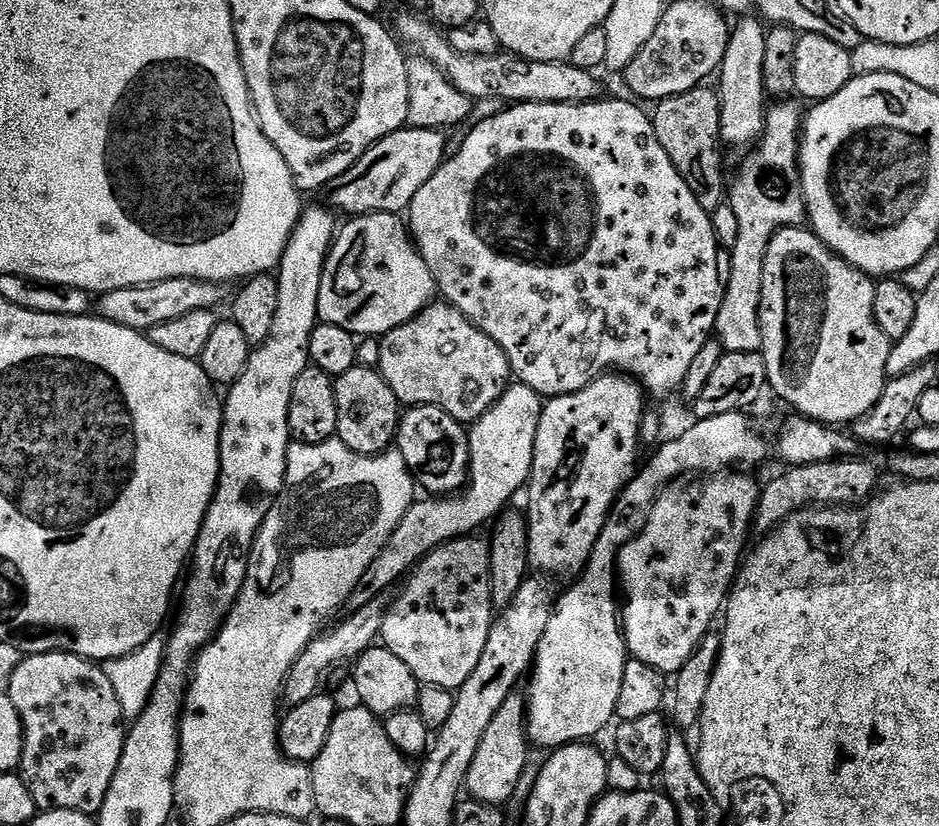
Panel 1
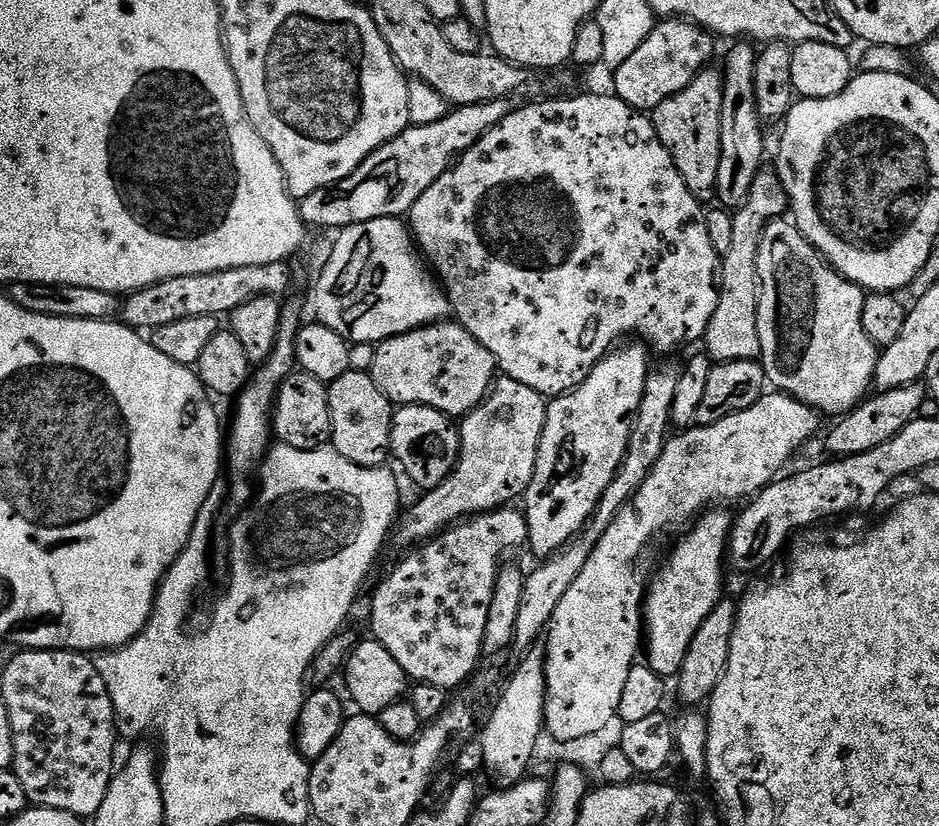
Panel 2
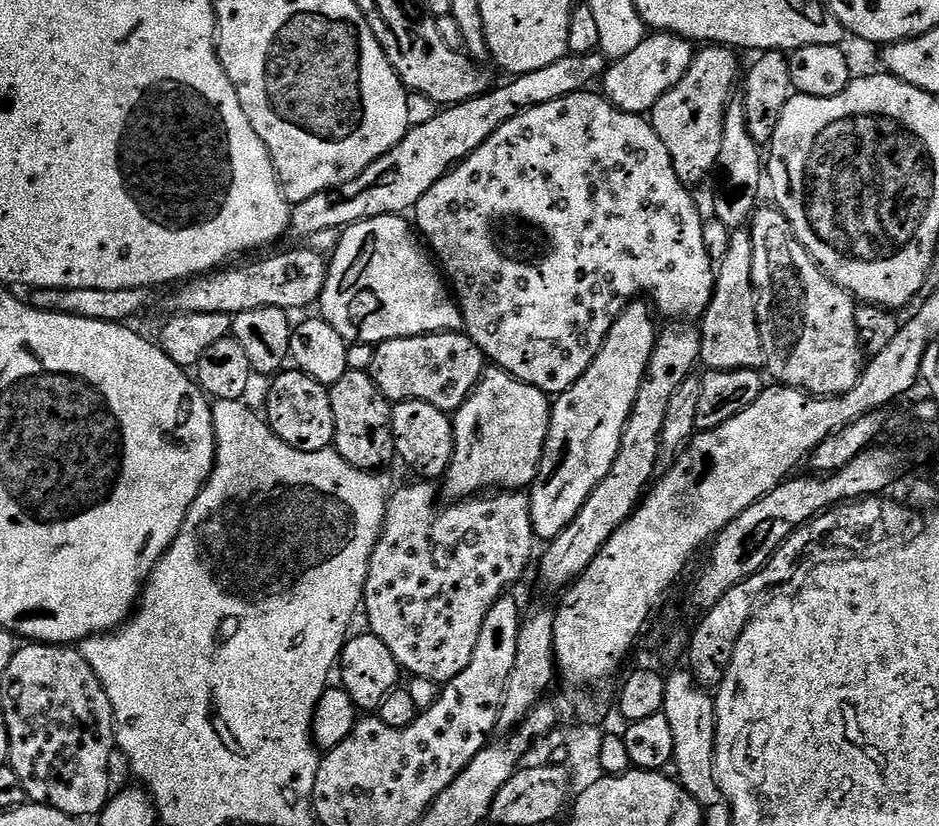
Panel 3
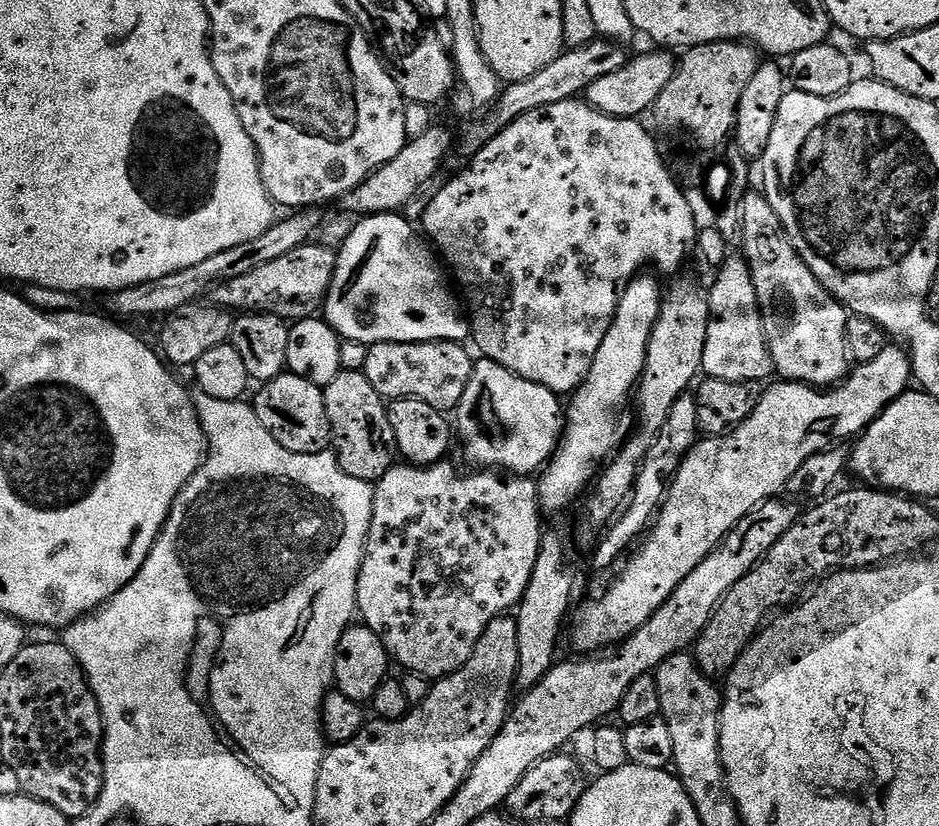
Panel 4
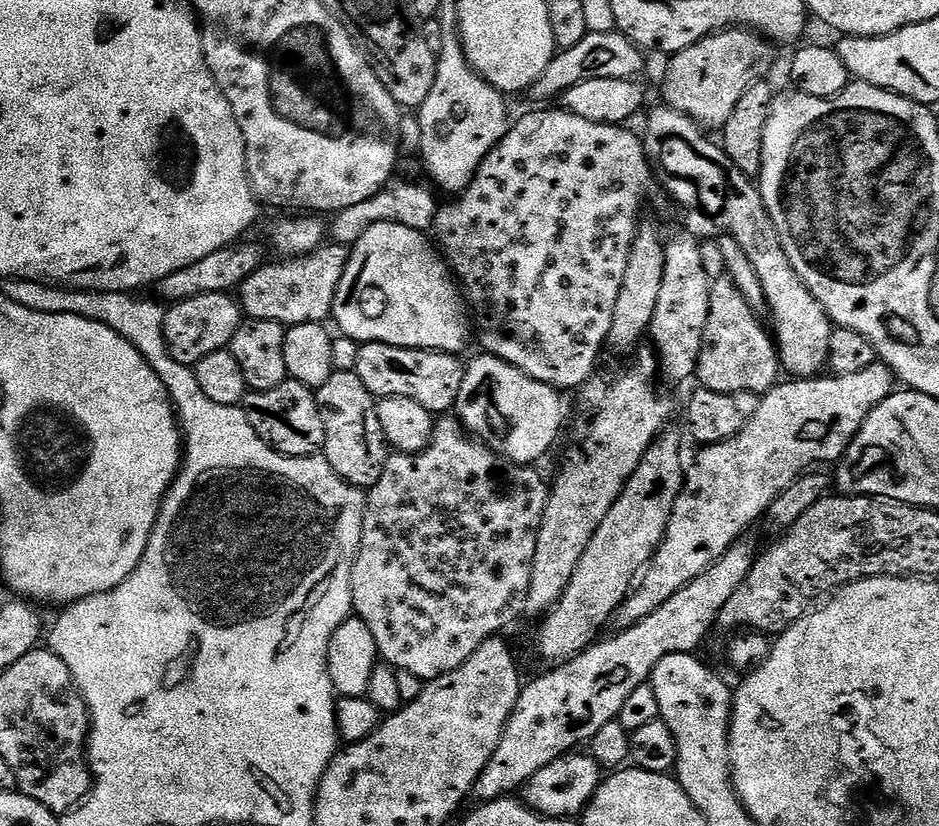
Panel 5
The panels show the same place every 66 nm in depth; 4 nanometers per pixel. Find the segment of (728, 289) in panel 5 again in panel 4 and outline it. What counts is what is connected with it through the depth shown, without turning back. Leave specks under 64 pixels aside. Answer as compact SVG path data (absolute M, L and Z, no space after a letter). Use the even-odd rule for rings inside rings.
M729 255L723 265L715 269L716 281L708 292L708 329L706 330L706 350L702 350L702 372L707 379L722 382L754 382L760 384L774 369L770 350L764 333L764 323L760 313L760 303L754 290L752 272L743 255Z

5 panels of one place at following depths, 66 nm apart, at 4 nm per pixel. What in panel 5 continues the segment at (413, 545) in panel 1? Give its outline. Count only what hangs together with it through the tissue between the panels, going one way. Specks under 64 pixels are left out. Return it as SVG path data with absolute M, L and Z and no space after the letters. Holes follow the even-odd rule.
M479 354L467 361L462 378L462 390L458 390L458 402L454 412L465 429L476 439L489 445L502 456L507 456L515 464L535 465L556 444L560 436L560 427L564 424L564 404L560 401L561 393L551 388L546 382L530 378L513 364L502 358Z

